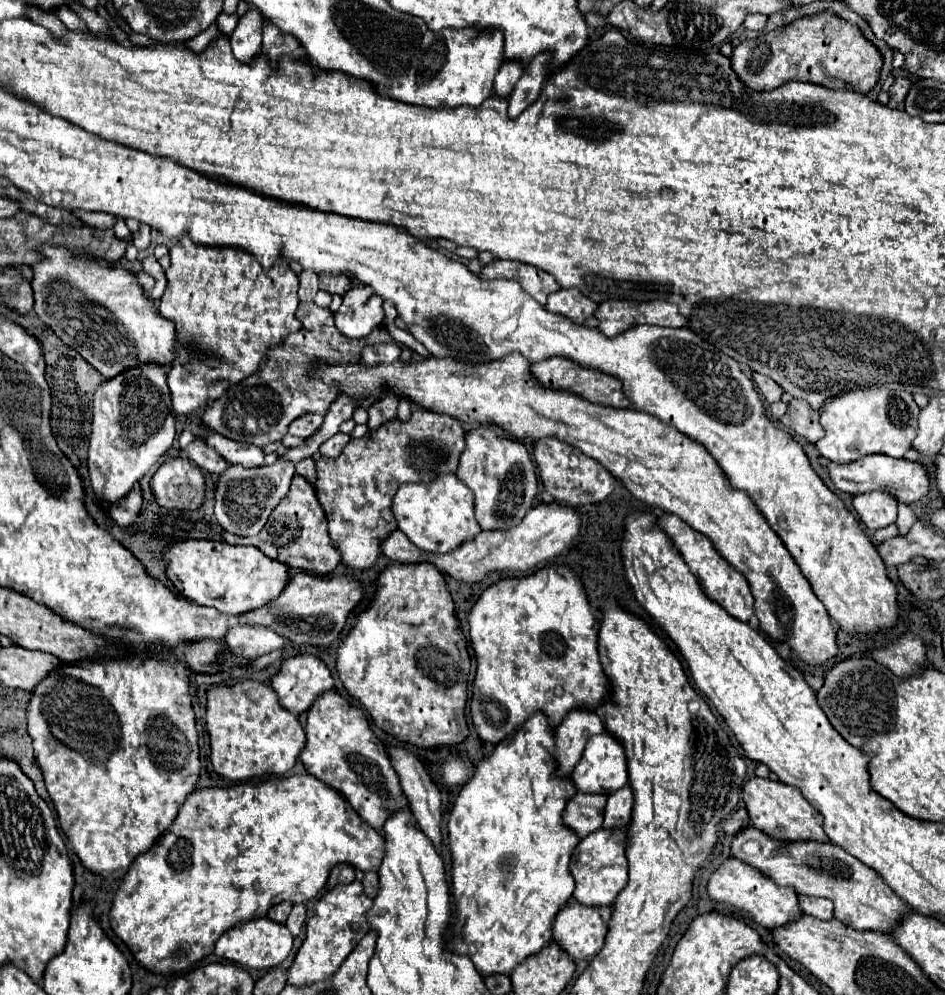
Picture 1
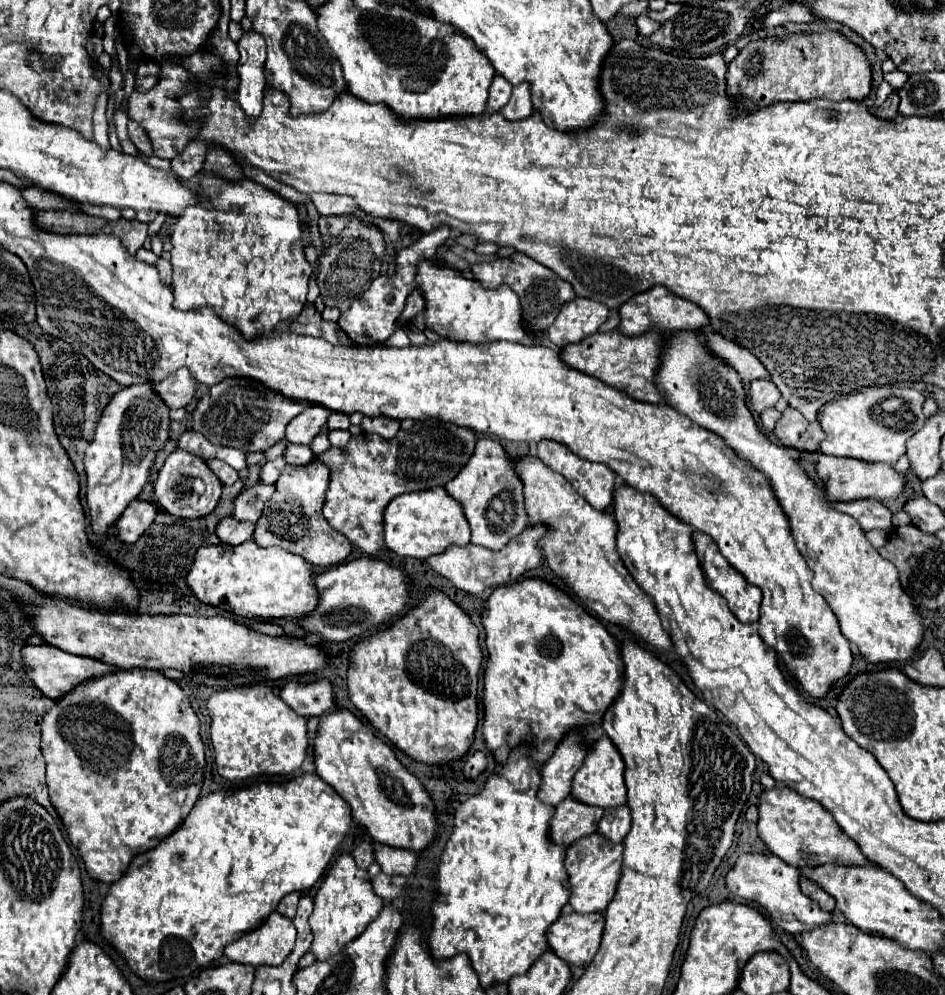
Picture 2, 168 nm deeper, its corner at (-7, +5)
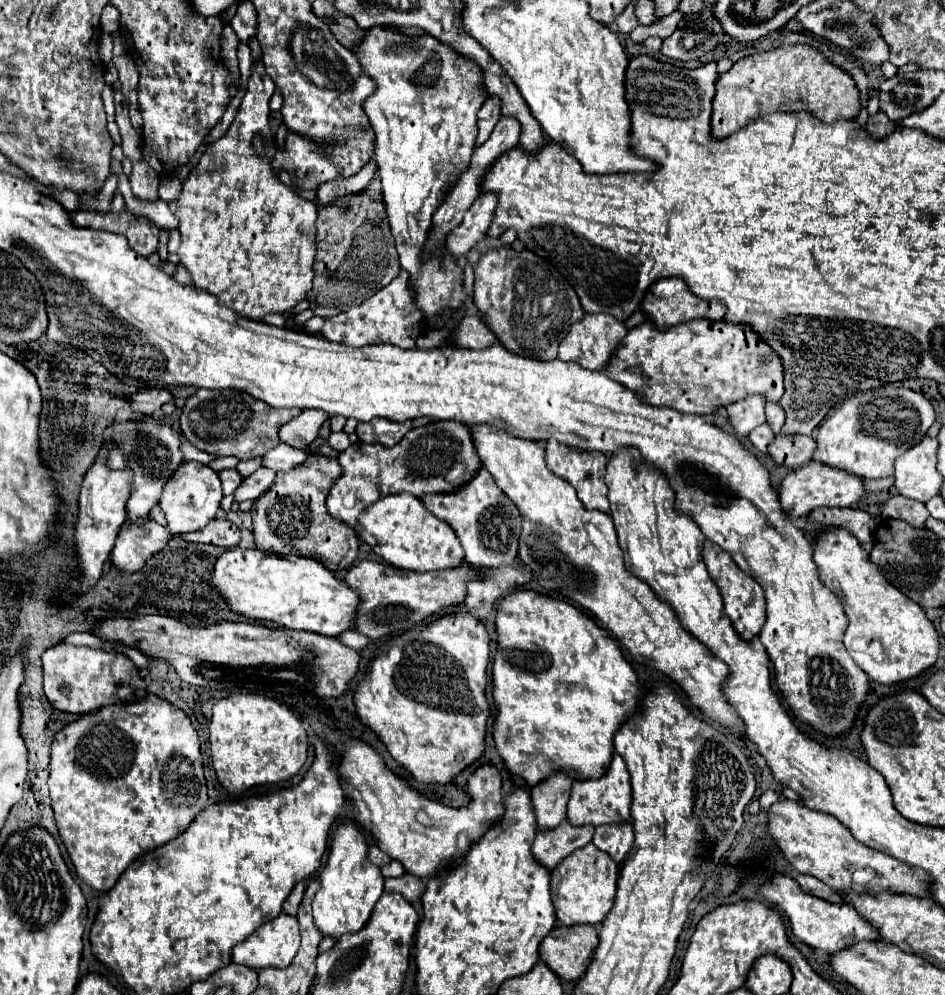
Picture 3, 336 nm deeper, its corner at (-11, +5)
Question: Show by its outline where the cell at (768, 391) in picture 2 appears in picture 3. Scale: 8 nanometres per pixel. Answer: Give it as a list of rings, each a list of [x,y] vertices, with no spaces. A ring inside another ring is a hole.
[[[758,395],[746,397],[742,401],[736,401],[734,405],[728,405],[726,415],[728,415],[734,431],[738,435],[748,435],[752,429],[762,425],[766,421],[764,405],[766,405],[766,401],[762,401],[762,397],[758,397]]]

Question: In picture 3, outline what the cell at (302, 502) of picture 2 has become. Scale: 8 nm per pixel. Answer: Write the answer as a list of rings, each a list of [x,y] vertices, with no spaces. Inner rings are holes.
[[[320,453],[286,473],[276,473],[274,485],[252,507],[256,549],[274,555],[312,557],[330,571],[350,569],[358,555],[358,537],[350,525],[334,519],[326,509],[326,495],[340,475],[340,463]]]

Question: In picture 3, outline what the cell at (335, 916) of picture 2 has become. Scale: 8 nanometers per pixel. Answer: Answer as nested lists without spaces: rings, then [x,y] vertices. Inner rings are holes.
[[[342,823],[332,831],[332,843],[328,861],[320,873],[322,887],[312,901],[314,921],[324,935],[332,935],[334,939],[344,933],[356,933],[366,925],[372,915],[372,909],[380,895],[384,893],[384,877],[380,867],[370,863],[368,845],[364,835],[356,829],[354,823]]]

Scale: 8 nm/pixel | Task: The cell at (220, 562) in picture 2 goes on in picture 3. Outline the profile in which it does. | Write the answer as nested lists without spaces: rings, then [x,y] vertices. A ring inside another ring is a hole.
[[[230,549],[226,551],[214,567],[212,577],[214,587],[228,601],[230,609],[248,619],[268,619],[288,629],[312,631],[328,637],[338,637],[348,629],[354,629],[354,617],[358,611],[358,593],[328,571],[320,561],[310,557],[274,557],[272,553],[258,549]]]

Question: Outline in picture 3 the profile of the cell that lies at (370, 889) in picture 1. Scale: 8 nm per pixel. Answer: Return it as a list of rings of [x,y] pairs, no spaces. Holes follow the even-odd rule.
[[[404,873],[402,877],[386,879],[384,889],[386,889],[388,893],[394,893],[394,891],[396,891],[396,893],[404,895],[410,903],[414,903],[414,901],[424,893],[424,881],[418,879],[418,877],[414,877],[414,875]]]

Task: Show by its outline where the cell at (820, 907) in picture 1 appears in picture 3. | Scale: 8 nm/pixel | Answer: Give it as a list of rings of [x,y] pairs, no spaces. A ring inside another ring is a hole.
[[[796,875],[796,881],[798,881],[802,891],[806,891],[810,895],[816,895],[816,897],[820,897],[824,901],[830,901],[830,903],[842,903],[844,901],[840,893],[834,893],[828,885],[824,885],[822,881],[818,881],[818,879],[810,877],[810,875]]]

